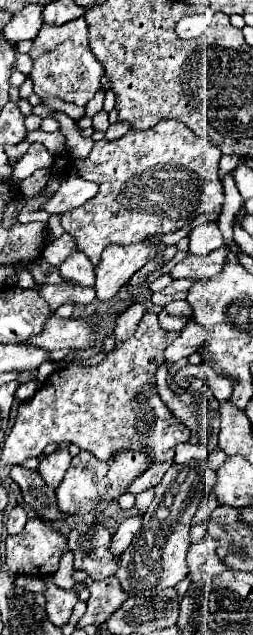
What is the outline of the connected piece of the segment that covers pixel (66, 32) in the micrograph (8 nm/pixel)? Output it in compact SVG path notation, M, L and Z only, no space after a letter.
M83 17L69 21L65 25L51 25L45 23L39 31L39 35L33 39L33 47L29 51L33 59L33 69L29 73L35 95L39 97L59 97L63 101L75 103L75 105L87 105L89 99L97 91L103 91L101 77L103 77L103 65L99 59L95 59L91 47L89 47L89 31Z

